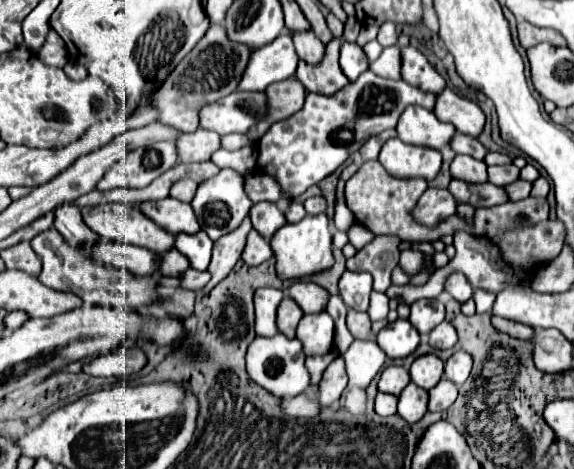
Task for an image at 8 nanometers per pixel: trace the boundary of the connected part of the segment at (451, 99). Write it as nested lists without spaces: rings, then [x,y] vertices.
[[[444,88],[438,98],[436,98],[436,106],[434,106],[434,114],[436,118],[440,118],[442,122],[450,122],[456,126],[458,132],[462,134],[472,134],[474,138],[482,132],[484,128],[484,112],[480,110],[478,104],[474,104],[472,100],[460,98],[458,94],[454,94],[450,88]]]

